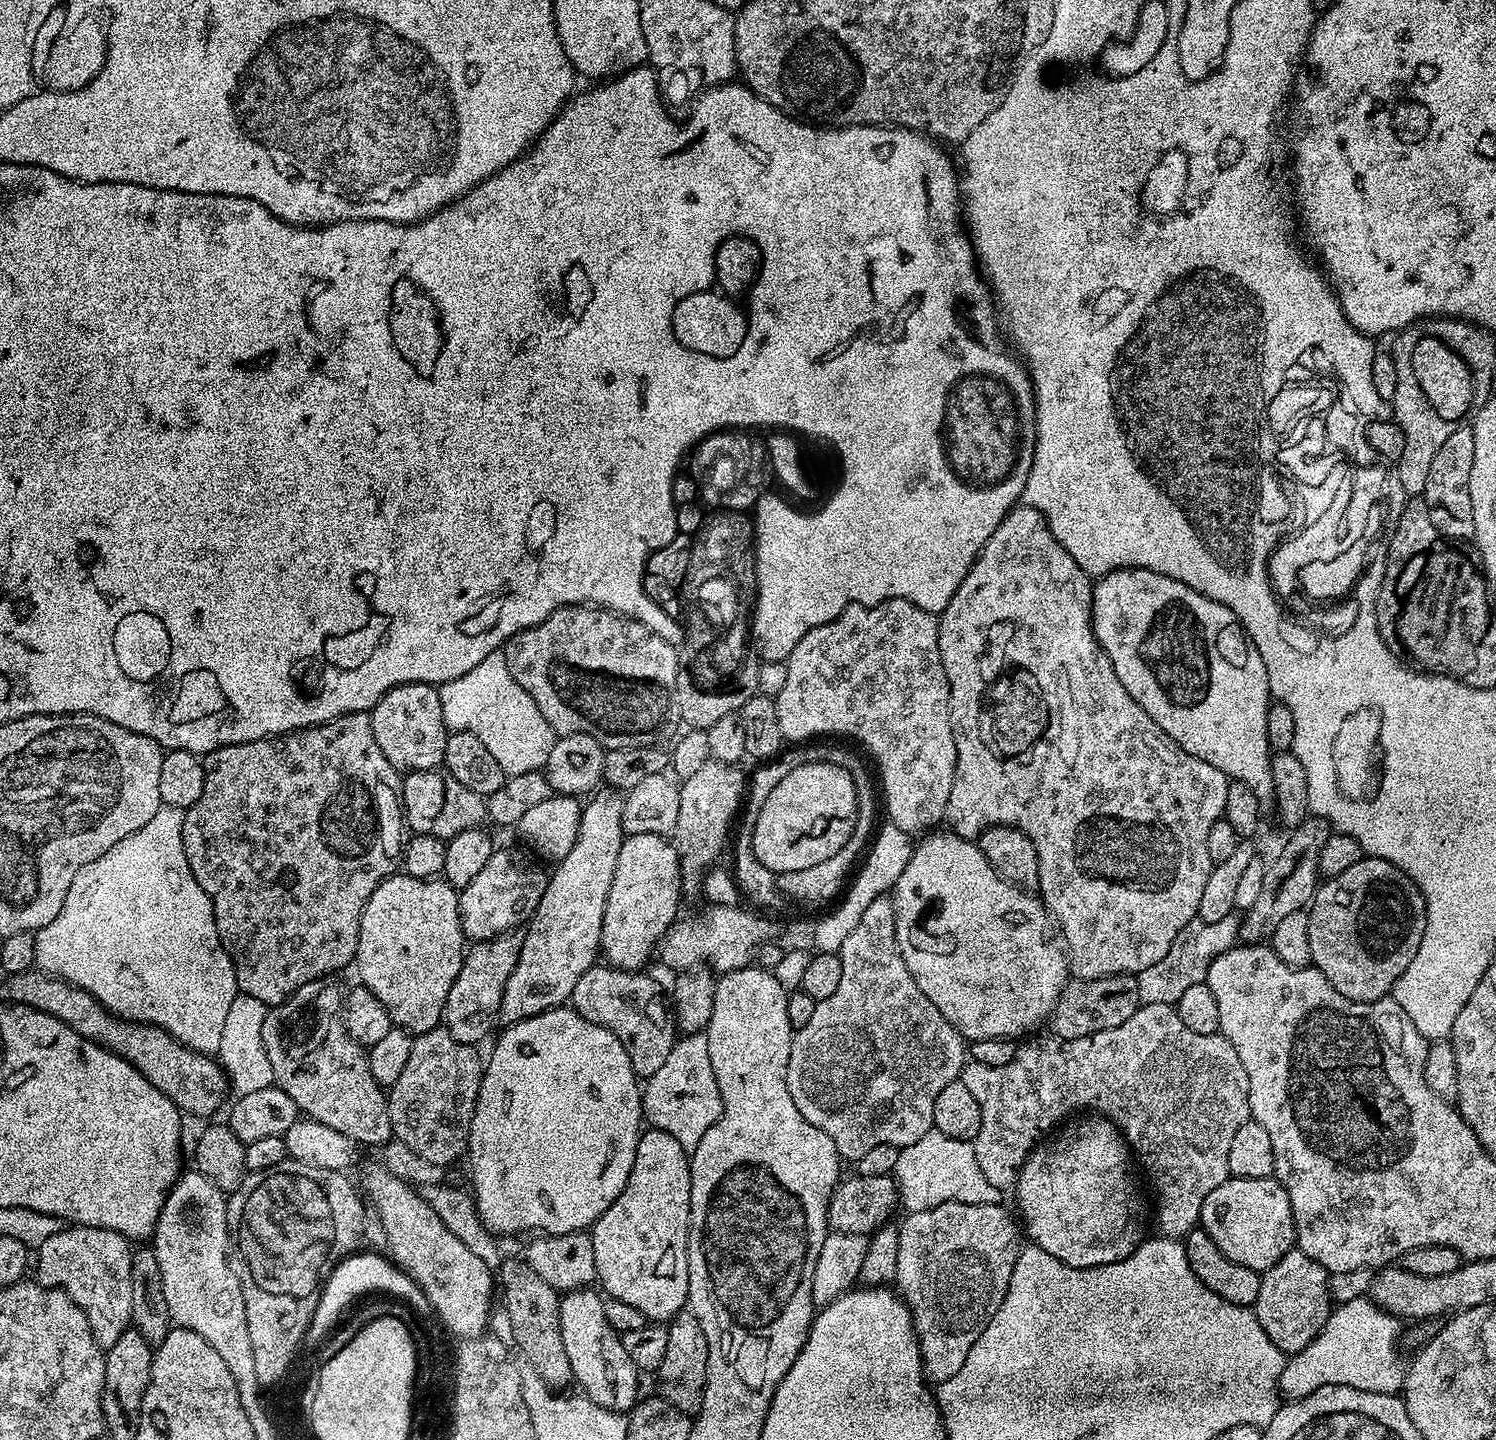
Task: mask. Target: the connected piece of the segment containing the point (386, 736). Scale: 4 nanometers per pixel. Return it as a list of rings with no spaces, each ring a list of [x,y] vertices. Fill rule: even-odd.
[[[434,684],[394,686],[372,707],[374,739],[386,754],[386,762],[401,774],[439,769],[446,754],[448,727],[442,718],[440,689]]]

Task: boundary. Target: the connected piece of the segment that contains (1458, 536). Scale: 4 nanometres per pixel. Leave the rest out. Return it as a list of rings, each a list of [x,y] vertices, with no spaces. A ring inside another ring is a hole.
[[[1462,426],[1442,442],[1438,454],[1434,454],[1434,462],[1430,462],[1430,478],[1426,478],[1426,490],[1422,499],[1426,502],[1426,510],[1430,522],[1440,531],[1440,535],[1449,540],[1461,542],[1471,541],[1474,537],[1474,506],[1470,504],[1470,470],[1474,467],[1474,430],[1471,426]]]

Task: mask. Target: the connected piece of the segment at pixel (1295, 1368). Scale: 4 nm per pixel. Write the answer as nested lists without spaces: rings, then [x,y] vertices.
[[[1358,1297],[1354,1298],[1353,1301],[1346,1302],[1345,1304],[1336,1304],[1332,1309],[1331,1314],[1328,1316],[1326,1326],[1324,1326],[1310,1342],[1310,1346],[1306,1346],[1301,1352],[1291,1353],[1291,1355],[1285,1359],[1284,1369],[1280,1375],[1280,1386],[1278,1389],[1279,1395],[1283,1397],[1285,1401],[1301,1400],[1310,1394],[1314,1394],[1314,1390],[1318,1390],[1322,1386],[1334,1386],[1335,1384],[1338,1386],[1350,1386],[1354,1390],[1366,1390],[1367,1392],[1390,1394],[1391,1396],[1397,1395],[1397,1393],[1399,1393],[1404,1387],[1404,1377],[1406,1375],[1405,1361],[1400,1361],[1400,1356],[1396,1353],[1396,1339],[1400,1336],[1400,1327],[1402,1327],[1401,1321],[1397,1319],[1397,1317],[1392,1316],[1389,1312],[1384,1312],[1371,1298]]]

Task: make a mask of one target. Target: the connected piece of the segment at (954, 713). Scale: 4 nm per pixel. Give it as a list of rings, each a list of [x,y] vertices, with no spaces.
[[[1017,506],[1005,514],[998,530],[994,530],[994,534],[990,534],[986,546],[980,552],[980,557],[972,564],[972,568],[966,574],[962,586],[958,586],[954,598],[950,598],[950,606],[946,606],[946,610],[939,613],[938,616],[940,626],[938,630],[938,650],[942,654],[942,666],[946,670],[946,678],[950,686],[950,722],[952,723],[954,746],[956,747],[954,786],[950,786],[950,802],[946,802],[944,820],[947,827],[964,840],[975,841],[981,832],[985,832],[993,824],[1001,824],[1011,828],[1021,828],[1030,838],[1030,842],[1034,842],[1034,850],[1038,850],[1038,866],[1040,867],[1038,892],[1042,897],[1044,907],[1048,909],[1049,917],[1054,921],[1055,927],[1057,924],[1060,927],[1061,934],[1064,935],[1062,944],[1066,949],[1068,970],[1077,980],[1093,980],[1094,978],[1113,976],[1123,972],[1139,974],[1142,970],[1146,970],[1146,966],[1154,966],[1154,962],[1159,962],[1166,955],[1166,950],[1170,950],[1170,946],[1174,942],[1174,938],[1178,938],[1178,930],[1182,930],[1182,926],[1186,926],[1192,920],[1197,919],[1198,901],[1202,899],[1202,889],[1206,886],[1206,878],[1210,878],[1214,867],[1210,858],[1210,850],[1206,846],[1206,838],[1210,834],[1210,826],[1214,826],[1214,822],[1218,822],[1224,815],[1226,790],[1230,783],[1228,776],[1222,774],[1222,770],[1217,770],[1215,766],[1210,766],[1210,762],[1202,762],[1202,758],[1194,758],[1194,754],[1186,754],[1186,750],[1182,750],[1182,746],[1178,746],[1178,742],[1174,742],[1174,738],[1170,738],[1170,734],[1166,734],[1166,730],[1162,730],[1162,726],[1158,726],[1158,722],[1154,722],[1154,718],[1150,718],[1150,714],[1146,714],[1146,710],[1142,710],[1142,706],[1138,706],[1138,702],[1134,702],[1134,698],[1130,698],[1126,686],[1122,686],[1122,682],[1118,682],[1118,674],[1114,674],[1114,666],[1102,650],[1100,643],[1096,641],[1096,635],[1092,629],[1093,587],[1093,581],[1082,570],[1082,566],[1078,562],[1074,562],[1074,558],[1070,558],[1070,554],[1064,549],[1063,543],[1058,538],[1054,538],[1054,534],[1048,529],[1048,521],[1045,520],[1044,515],[1033,508]]]

